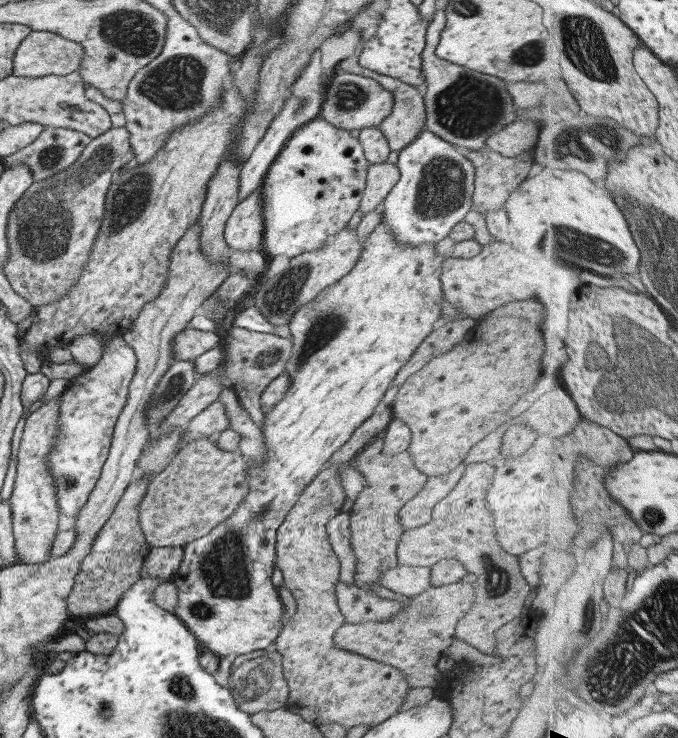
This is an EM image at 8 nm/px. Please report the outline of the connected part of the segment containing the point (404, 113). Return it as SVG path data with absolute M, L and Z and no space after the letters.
M358 50L356 54L353 54L350 58L347 58L346 60L340 62L340 64L337 64L336 72L359 74L360 76L373 78L386 88L386 90L393 92L394 106L392 108L392 113L390 113L390 117L384 119L384 121L382 121L377 127L384 133L384 136L389 144L389 149L392 152L400 152L413 140L417 139L417 136L423 130L423 126L425 126L425 120L423 119L425 117L426 108L423 99L424 93L415 86L402 82L400 79L380 74L379 72L364 68L363 66L358 66L358 54L360 54L360 50Z

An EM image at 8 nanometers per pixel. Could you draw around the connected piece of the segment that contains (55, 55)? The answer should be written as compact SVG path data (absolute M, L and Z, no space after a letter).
M32 31L20 43L13 58L13 74L38 78L50 74L62 76L77 71L83 48L57 32Z

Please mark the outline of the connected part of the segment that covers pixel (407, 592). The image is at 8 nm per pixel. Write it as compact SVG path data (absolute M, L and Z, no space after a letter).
M398 564L381 574L381 585L395 594L414 598L431 587L431 567Z

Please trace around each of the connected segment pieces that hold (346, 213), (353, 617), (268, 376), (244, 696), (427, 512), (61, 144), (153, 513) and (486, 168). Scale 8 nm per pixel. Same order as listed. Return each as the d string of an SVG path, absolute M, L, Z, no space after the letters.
M320 117L298 127L284 143L261 185L264 250L272 257L284 254L293 259L322 248L332 236L347 228L350 218L359 210L369 166L360 141L352 137L349 130L338 128Z
M341 580L336 587L336 600L346 622L350 624L390 620L403 610L404 605L399 601L385 600L366 593L354 582L346 584Z
M236 326L228 330L221 344L224 348L222 363L225 382L236 394L241 405L248 411L252 420L261 428L266 412L262 412L260 396L266 386L284 373L286 362L292 356L293 342L275 334L253 332Z
M262 649L253 650L248 654L229 654L226 658L232 662L229 670L229 690L242 712L253 715L264 710L285 708L289 700L290 689L284 679L281 654L278 649L270 653Z
M460 464L450 474L427 477L422 490L400 509L399 519L405 530L415 529L430 522L433 508L452 492L464 468L466 466Z
M45 127L41 135L18 152L1 159L6 168L18 163L27 164L35 181L68 169L82 154L91 138L72 129Z
M197 438L182 447L166 468L152 478L139 508L141 527L150 547L184 546L206 536L224 522L248 494L247 467L250 463L242 454L220 451L215 438Z
M490 148L478 150L466 149L464 156L472 162L475 168L475 181L473 192L473 209L483 215L490 210L500 210L504 208L506 198L510 196L510 190L514 190L532 170L532 153L531 150L522 151L513 157L507 157Z

